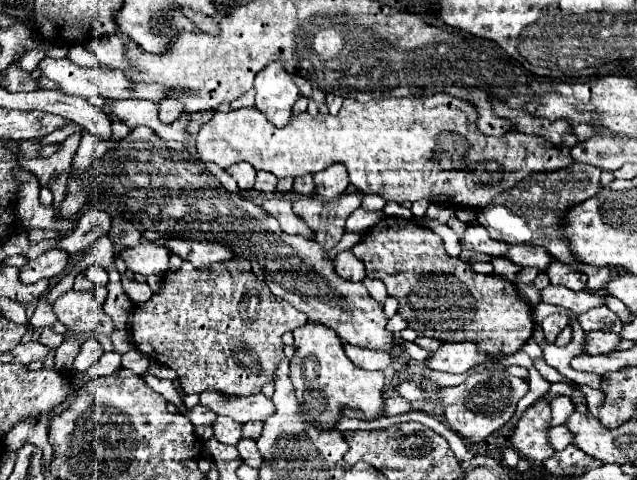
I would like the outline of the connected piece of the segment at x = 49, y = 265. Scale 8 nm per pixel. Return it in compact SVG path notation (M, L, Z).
M50 249L42 253L34 261L30 261L24 269L20 269L22 283L36 283L40 279L50 279L60 275L68 263L68 257L70 255L62 249Z

